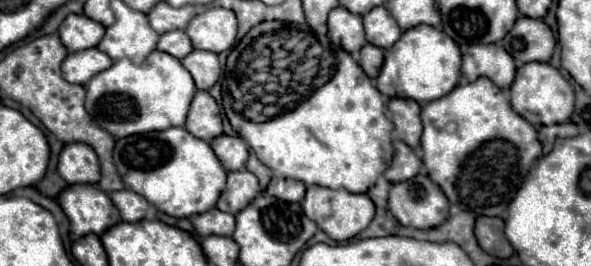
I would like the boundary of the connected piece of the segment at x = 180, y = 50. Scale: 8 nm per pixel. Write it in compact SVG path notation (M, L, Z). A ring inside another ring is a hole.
M169 31L169 33L163 33L159 37L157 49L165 51L177 59L183 59L185 55L189 55L193 51L193 45L191 45L185 31Z

